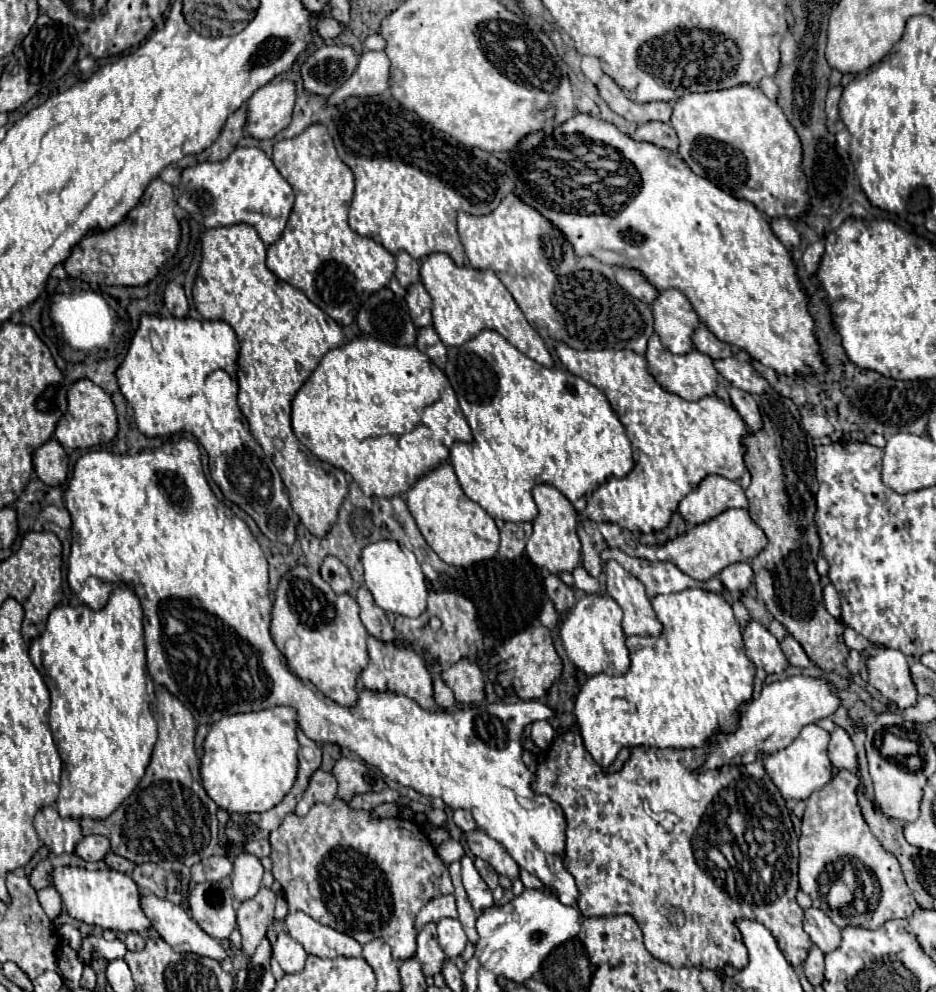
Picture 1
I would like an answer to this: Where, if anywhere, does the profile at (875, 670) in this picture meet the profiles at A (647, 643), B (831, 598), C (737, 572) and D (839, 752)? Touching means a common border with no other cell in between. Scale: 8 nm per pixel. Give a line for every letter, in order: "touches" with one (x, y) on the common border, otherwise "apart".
A: apart
B: apart
C: apart
D: apart

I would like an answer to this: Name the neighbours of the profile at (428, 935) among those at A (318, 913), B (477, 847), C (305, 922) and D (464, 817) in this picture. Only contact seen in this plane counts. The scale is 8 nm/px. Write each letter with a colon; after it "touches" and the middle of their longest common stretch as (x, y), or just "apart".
A: touches (416, 942)
B: apart
C: apart
D: apart

